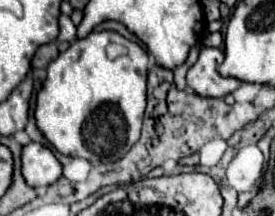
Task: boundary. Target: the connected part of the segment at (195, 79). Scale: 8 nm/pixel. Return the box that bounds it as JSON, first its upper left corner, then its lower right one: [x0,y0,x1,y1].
[187,48,241,98]

